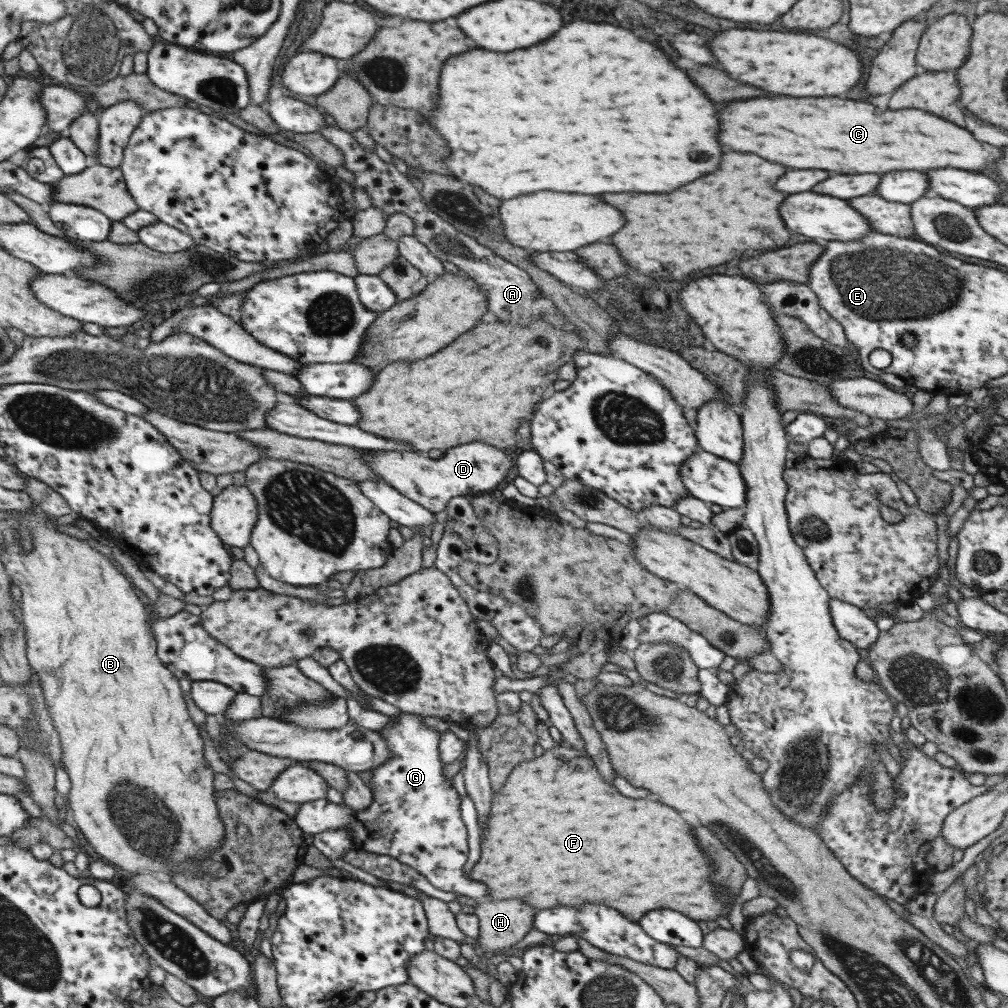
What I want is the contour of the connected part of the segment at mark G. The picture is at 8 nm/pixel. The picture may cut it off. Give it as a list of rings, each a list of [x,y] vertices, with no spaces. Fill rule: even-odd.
[[[403,712],[394,717],[389,727],[379,730],[389,748],[390,756],[377,769],[371,770],[371,792],[374,797],[372,804],[364,810],[352,810],[345,803],[336,804],[327,799],[301,803],[298,813],[294,816],[295,823],[300,830],[311,835],[325,830],[345,828],[350,831],[354,846],[360,850],[391,856],[417,870],[432,886],[444,892],[463,894],[478,901],[486,900],[487,886],[478,880],[464,877],[462,868],[468,858],[468,834],[460,816],[460,796],[452,786],[453,779],[444,775],[445,764],[440,758],[439,749],[441,732],[422,723],[420,715]]]

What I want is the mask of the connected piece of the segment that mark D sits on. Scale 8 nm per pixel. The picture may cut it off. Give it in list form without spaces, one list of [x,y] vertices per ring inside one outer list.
[[[472,442],[472,444],[464,444],[464,446],[456,446],[456,448],[452,448],[450,452],[446,452],[446,454],[439,459],[432,459],[430,457],[424,458],[424,456],[420,456],[418,452],[408,452],[408,451],[369,451],[364,450],[367,452],[367,455],[365,456],[365,460],[367,460],[367,465],[372,469],[372,472],[375,472],[377,476],[379,476],[380,480],[386,481],[392,488],[395,488],[400,494],[403,494],[404,496],[410,497],[414,502],[420,503],[424,508],[427,508],[430,512],[442,512],[442,510],[447,509],[447,504],[449,503],[449,500],[451,498],[454,498],[455,496],[471,496],[476,495],[478,492],[482,491],[490,491],[495,486],[498,486],[502,480],[504,480],[504,477],[508,474],[508,470],[510,470],[510,467],[514,464],[514,460],[512,459],[512,455],[506,451],[506,448],[496,448],[495,446],[492,446],[491,444],[486,444],[485,442]]]

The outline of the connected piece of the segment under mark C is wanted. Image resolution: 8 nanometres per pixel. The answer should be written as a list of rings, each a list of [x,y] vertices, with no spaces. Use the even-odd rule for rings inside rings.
[[[774,96],[774,98],[754,98],[738,100],[720,108],[720,136],[718,142],[736,152],[758,154],[764,160],[784,164],[788,168],[820,168],[840,174],[884,174],[888,170],[932,170],[932,168],[960,168],[976,170],[992,168],[994,162],[1002,156],[1000,148],[986,142],[978,142],[964,128],[942,120],[938,116],[926,114],[922,110],[882,110],[854,100],[838,98],[792,98],[792,96]]]

